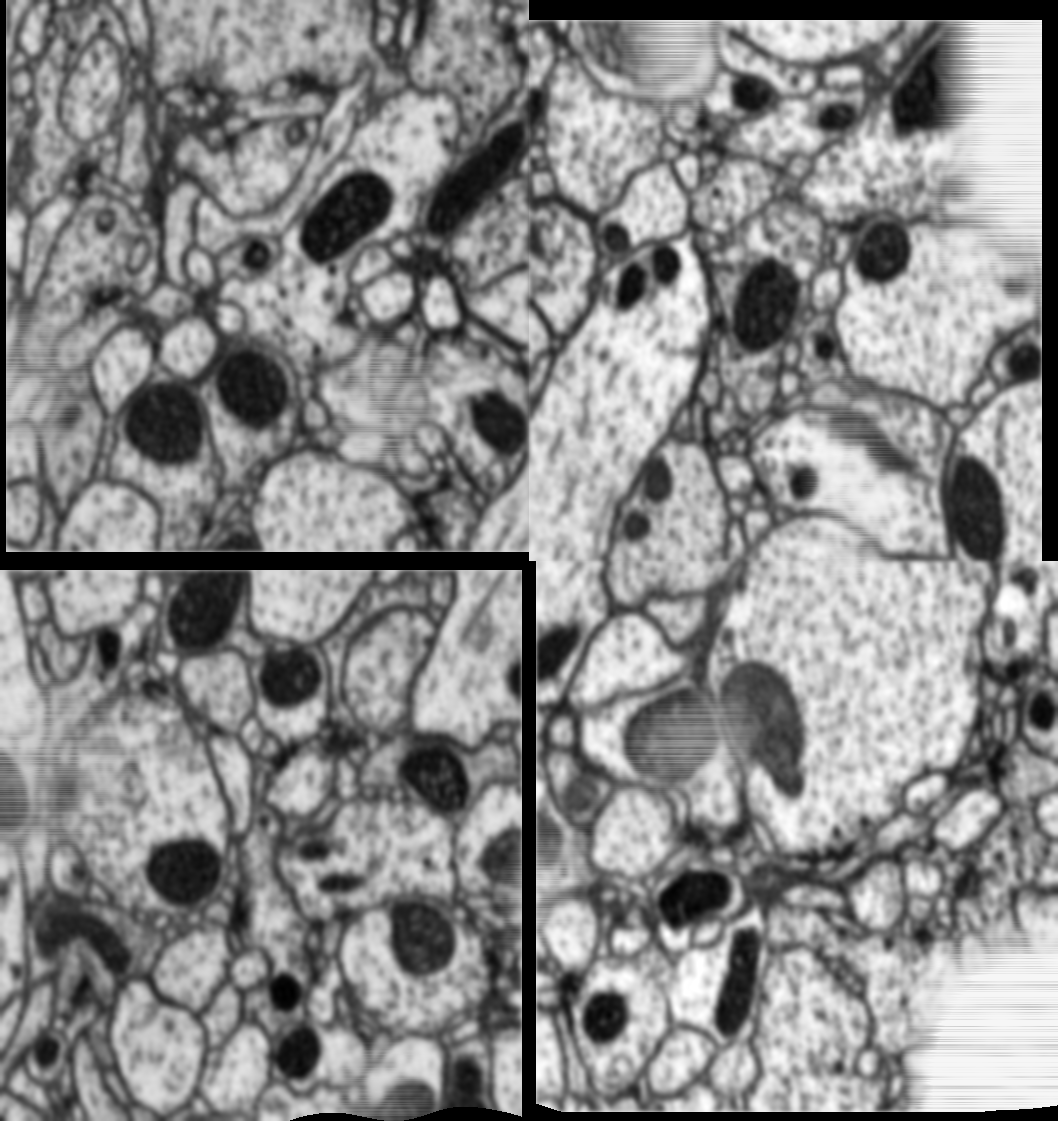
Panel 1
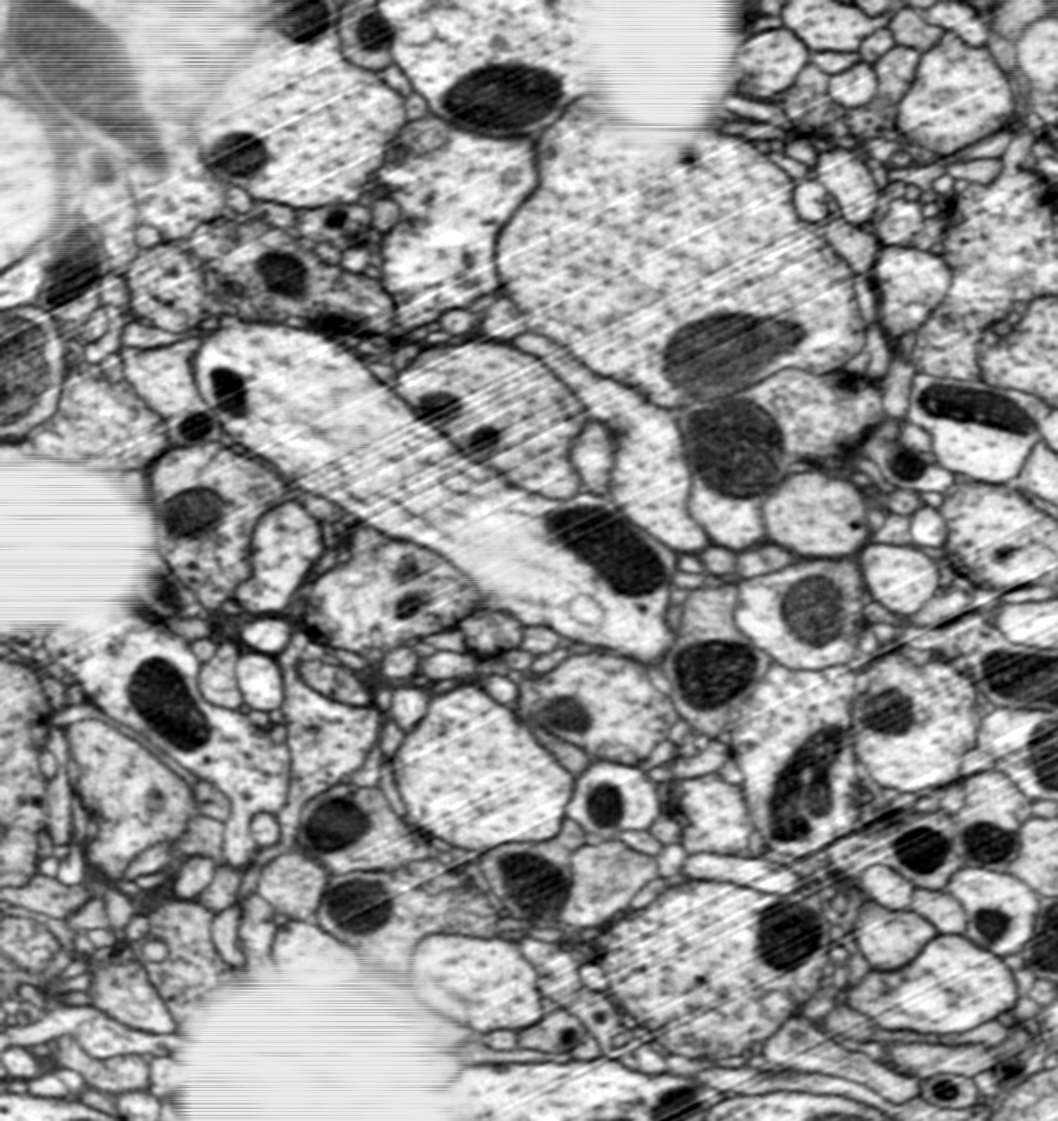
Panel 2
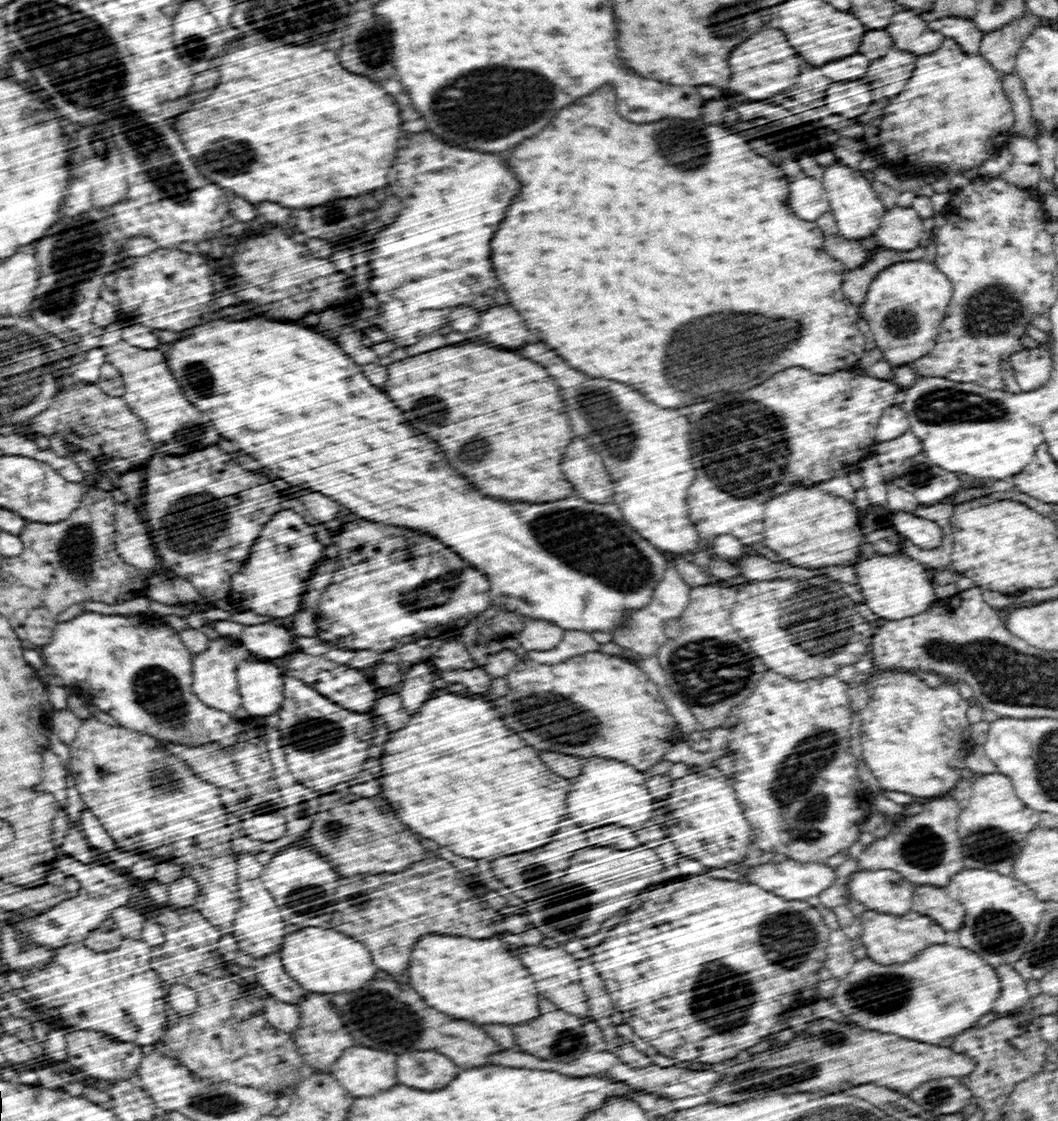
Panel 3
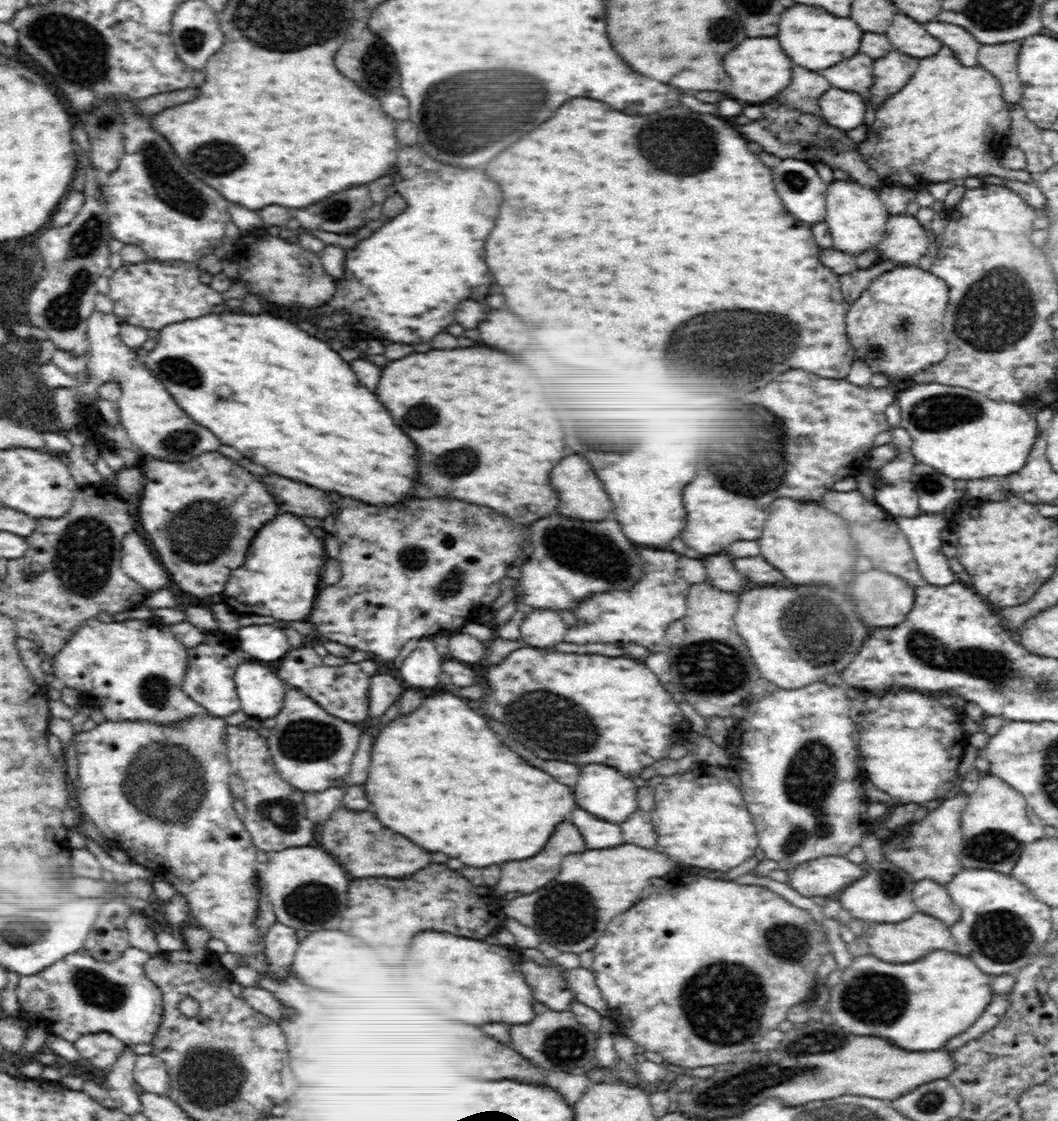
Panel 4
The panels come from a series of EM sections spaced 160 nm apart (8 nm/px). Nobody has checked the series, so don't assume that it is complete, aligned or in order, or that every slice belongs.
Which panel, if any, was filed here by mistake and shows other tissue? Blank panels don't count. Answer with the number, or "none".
none

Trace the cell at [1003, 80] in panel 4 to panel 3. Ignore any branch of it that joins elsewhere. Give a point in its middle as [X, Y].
[1001, 50]

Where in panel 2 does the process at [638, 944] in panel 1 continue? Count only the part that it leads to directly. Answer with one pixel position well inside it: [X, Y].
[928, 528]

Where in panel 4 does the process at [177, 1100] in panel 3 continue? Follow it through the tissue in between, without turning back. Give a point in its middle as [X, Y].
[152, 1073]

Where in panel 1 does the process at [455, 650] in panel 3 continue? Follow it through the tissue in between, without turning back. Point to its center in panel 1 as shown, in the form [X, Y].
[412, 460]

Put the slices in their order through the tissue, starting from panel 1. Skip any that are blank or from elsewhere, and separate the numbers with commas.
1, 2, 3, 4

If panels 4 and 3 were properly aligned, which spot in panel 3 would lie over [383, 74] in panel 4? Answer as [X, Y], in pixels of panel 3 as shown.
[383, 74]

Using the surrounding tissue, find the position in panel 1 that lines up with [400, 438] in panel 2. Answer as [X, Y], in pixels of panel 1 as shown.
[619, 437]

